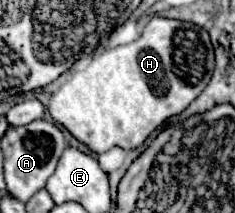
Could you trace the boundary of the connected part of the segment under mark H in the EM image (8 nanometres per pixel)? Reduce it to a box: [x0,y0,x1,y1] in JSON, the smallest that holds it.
[49,17,213,153]

